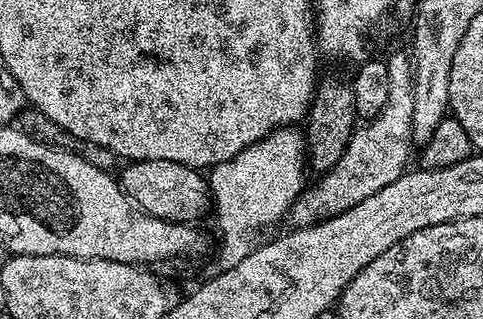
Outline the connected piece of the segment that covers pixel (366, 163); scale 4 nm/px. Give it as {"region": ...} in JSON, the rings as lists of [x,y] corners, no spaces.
{"region":[[[387,105],[374,119],[363,122],[350,137],[350,142],[334,167],[319,178],[322,180],[314,184],[311,182],[298,192],[298,196],[288,208],[289,226],[294,229],[311,227],[313,223],[322,223],[336,217],[352,209],[352,205],[360,205],[360,201],[372,197],[372,193],[384,189],[384,185],[406,174],[410,143],[415,142],[411,117],[412,109],[409,105]]]}

